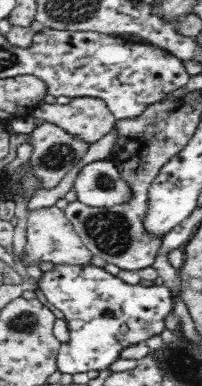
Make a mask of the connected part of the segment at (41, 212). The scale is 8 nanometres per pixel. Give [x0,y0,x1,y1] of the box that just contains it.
[25,207,92,266]

